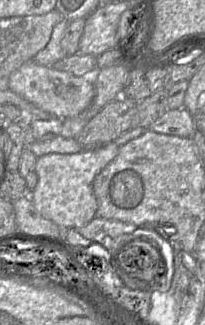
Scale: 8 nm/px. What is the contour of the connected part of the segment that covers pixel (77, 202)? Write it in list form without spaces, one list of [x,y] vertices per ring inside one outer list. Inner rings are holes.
[[[110,142],[97,149],[84,149],[79,153],[49,153],[38,157],[36,173],[38,183],[29,192],[36,210],[62,229],[82,227],[96,217],[97,199],[93,192],[95,177],[118,155],[120,147]]]

